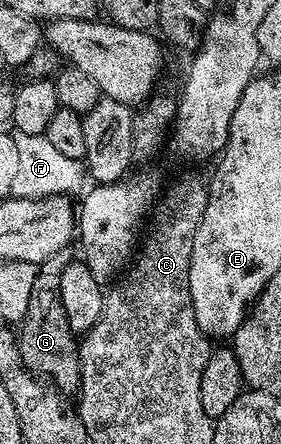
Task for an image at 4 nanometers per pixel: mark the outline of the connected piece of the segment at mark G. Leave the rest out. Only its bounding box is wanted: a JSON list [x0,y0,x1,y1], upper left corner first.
[18,249,80,396]

